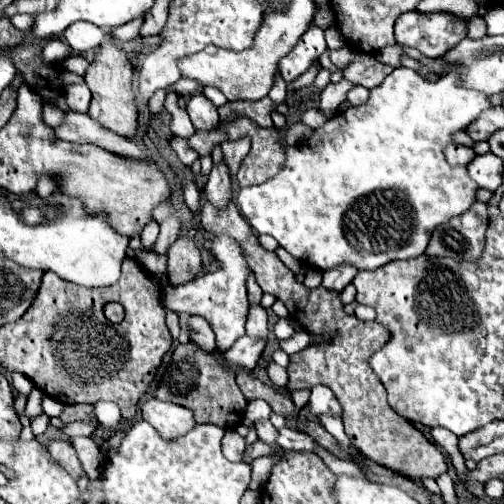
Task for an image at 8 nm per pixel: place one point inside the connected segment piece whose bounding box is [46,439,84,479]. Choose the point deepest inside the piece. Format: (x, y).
(62, 451)

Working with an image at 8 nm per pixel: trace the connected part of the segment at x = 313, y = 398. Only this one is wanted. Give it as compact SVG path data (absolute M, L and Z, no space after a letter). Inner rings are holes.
M314 385L312 387L312 395L310 395L310 411L312 415L322 415L322 413L332 413L332 415L340 415L340 403L336 401L334 393L330 391L330 387L326 385Z

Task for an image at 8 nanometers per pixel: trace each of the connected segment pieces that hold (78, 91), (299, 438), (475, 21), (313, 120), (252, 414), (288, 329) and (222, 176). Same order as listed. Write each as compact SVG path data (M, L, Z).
M78 83L78 85L70 85L68 87L68 105L72 111L80 111L80 113L86 113L88 107L90 107L90 99L92 99L92 93L88 89L86 83Z
M288 427L278 429L278 437L276 437L278 447L282 449L294 449L294 451L314 451L314 441L300 433L300 431L292 431Z
M480 15L468 19L468 37L470 39L480 39L484 35L486 35L486 23L484 23L484 19Z
M310 109L310 111L306 111L304 115L302 115L302 123L304 125L308 125L310 129L316 129L320 123L324 123L326 119L324 119L324 115L318 111L318 109Z
M262 399L250 401L250 403L248 403L248 409L246 409L246 417L248 417L250 421L258 421L258 419L268 419L268 417L270 417L270 413L272 413L270 405L268 405L266 401L262 401Z
M278 319L278 323L274 325L274 333L278 339L290 339L294 335L294 329L288 323L288 319Z
M224 159L212 167L204 193L214 207L224 207L232 199L232 179Z

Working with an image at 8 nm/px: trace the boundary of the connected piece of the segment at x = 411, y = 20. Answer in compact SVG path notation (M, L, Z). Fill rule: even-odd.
M410 11L398 17L394 35L398 43L414 47L426 57L444 57L466 37L466 19L448 13Z

